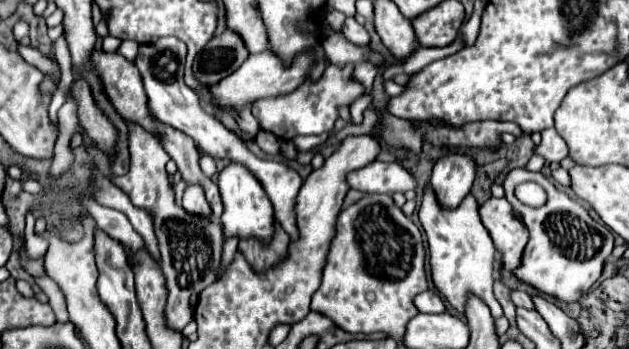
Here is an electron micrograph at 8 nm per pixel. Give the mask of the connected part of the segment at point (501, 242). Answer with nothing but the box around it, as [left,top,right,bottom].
[481,197,529,271]

